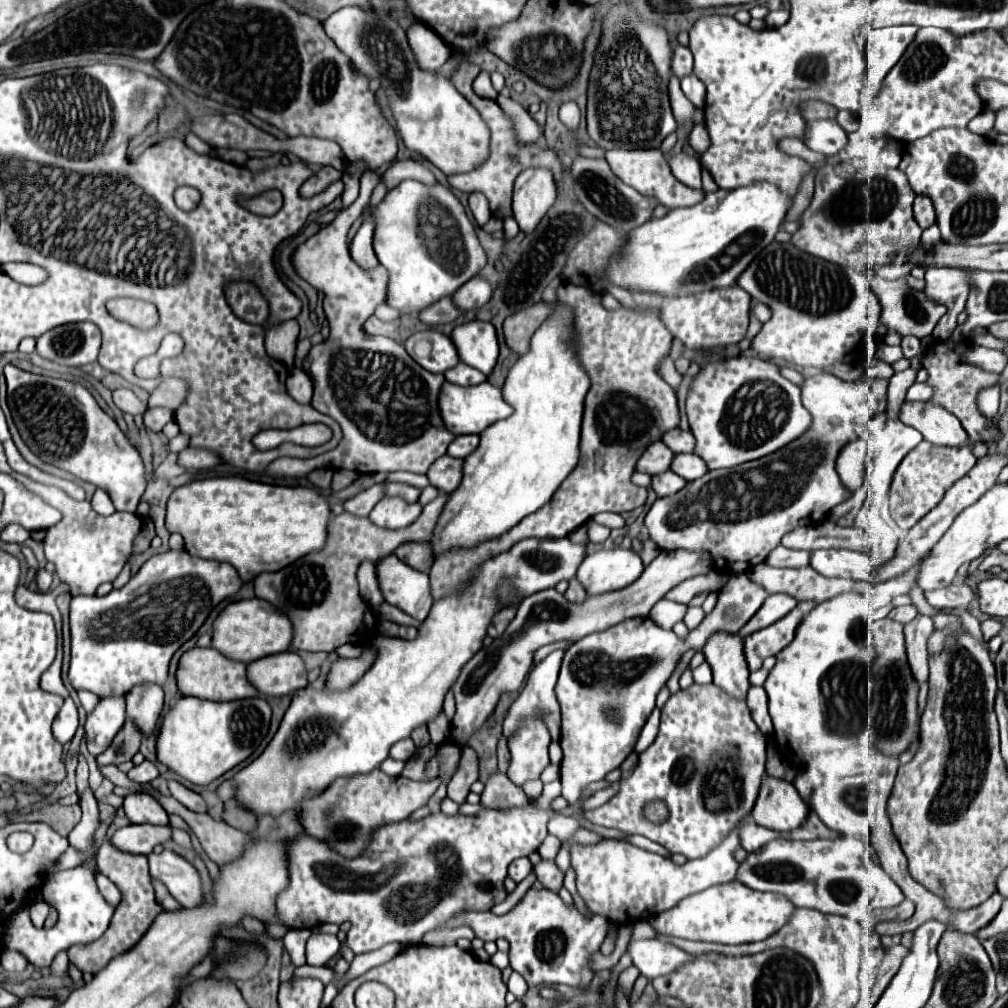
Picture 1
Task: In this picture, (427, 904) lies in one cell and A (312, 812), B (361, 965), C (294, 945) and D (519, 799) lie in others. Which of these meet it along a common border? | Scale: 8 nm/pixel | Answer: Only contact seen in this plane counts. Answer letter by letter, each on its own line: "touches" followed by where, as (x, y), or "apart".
A: touches (366, 845)
B: touches (386, 945)
C: touches (299, 928)
D: touches (507, 808)

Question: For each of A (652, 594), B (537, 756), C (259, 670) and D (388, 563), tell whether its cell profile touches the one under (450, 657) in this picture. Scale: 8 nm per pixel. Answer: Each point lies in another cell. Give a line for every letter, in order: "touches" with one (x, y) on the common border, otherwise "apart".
A: touches (464, 665)
B: apart
C: touches (300, 689)
D: touches (429, 611)

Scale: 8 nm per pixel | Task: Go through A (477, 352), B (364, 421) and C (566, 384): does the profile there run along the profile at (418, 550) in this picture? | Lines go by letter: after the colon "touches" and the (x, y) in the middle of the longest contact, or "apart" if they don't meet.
A: apart
B: apart
C: touches (430, 550)

